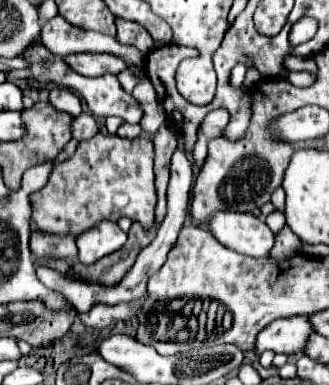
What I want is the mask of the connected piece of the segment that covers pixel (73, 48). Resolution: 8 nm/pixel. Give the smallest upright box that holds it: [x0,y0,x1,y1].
[42,16,146,68]

